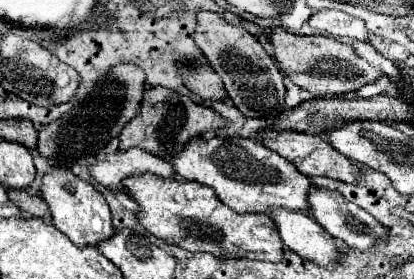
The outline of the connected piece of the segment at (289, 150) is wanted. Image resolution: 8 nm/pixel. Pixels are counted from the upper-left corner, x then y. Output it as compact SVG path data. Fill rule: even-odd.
M271 128L259 130L263 136L263 144L289 162L295 164L295 168L307 176L325 176L325 178L335 178L341 182L357 182L361 178L361 168L357 168L347 156L341 156L327 140L311 134L301 134L301 132L273 132Z

